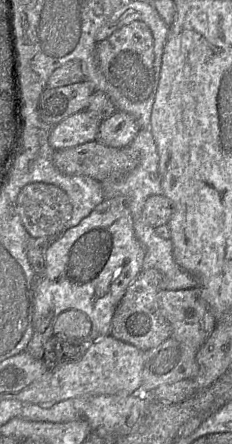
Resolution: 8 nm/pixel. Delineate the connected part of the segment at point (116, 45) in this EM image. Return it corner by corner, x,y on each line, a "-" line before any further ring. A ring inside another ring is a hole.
141,21
132,22
113,33
96,46
100,68
107,81
113,85
113,91
108,93
114,102
123,110
131,112
141,129
150,129
150,118
155,101
159,81
159,73
154,67
154,40
149,27

